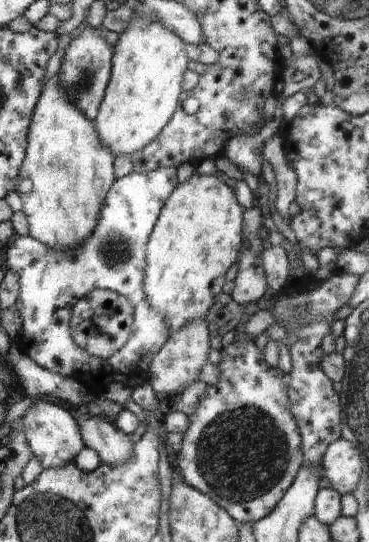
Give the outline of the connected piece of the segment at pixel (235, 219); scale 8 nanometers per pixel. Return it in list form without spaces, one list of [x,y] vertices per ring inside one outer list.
[[[194,172],[188,181],[178,183],[163,206],[146,246],[145,280],[143,290],[151,308],[161,316],[169,335],[175,334],[193,320],[205,318],[209,308],[222,293],[227,270],[237,263],[243,242],[244,208],[236,194],[218,174],[204,175]]]

